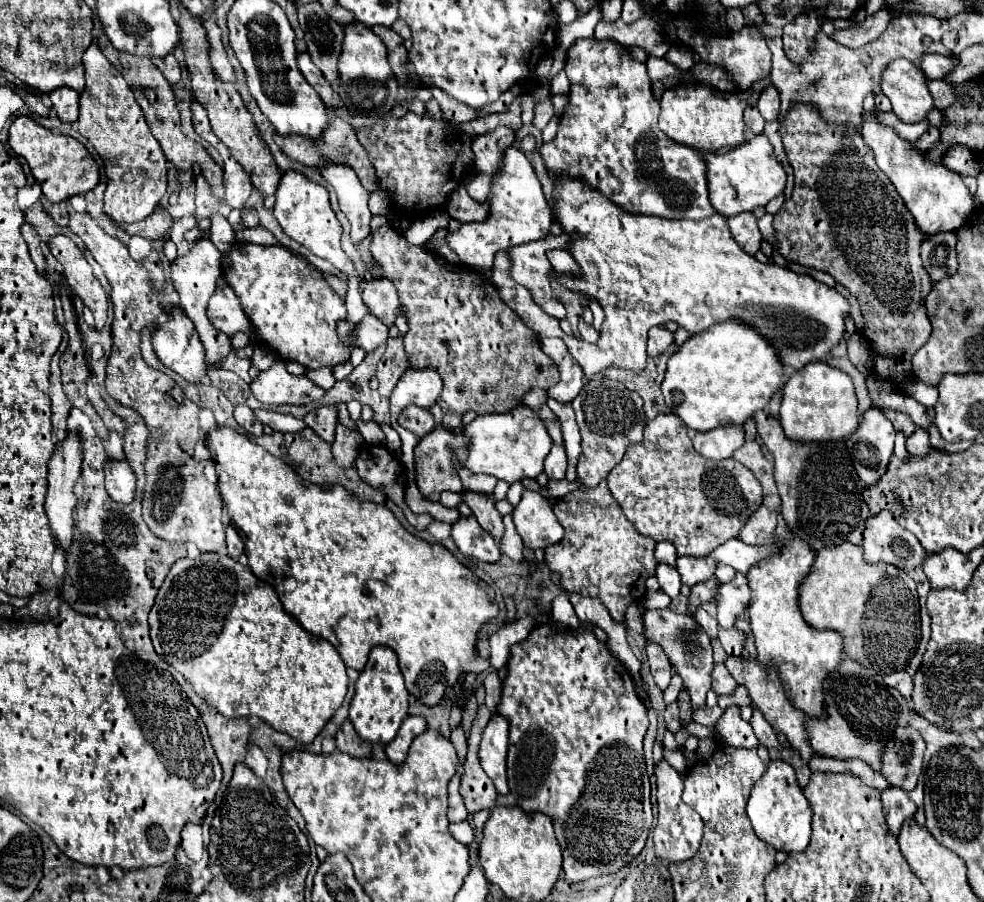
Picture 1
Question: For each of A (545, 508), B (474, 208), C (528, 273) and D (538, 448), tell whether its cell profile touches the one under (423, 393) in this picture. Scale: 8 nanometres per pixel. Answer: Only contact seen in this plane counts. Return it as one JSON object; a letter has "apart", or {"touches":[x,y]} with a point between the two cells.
{"A":"apart","B":"apart","C":"apart","D":"apart"}

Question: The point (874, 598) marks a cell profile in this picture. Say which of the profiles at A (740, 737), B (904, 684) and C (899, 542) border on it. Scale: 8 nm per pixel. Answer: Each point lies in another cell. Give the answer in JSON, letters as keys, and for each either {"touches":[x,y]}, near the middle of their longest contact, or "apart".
{"A":"apart","B":{"touches":[893,671]},"C":{"touches":[879,560]}}

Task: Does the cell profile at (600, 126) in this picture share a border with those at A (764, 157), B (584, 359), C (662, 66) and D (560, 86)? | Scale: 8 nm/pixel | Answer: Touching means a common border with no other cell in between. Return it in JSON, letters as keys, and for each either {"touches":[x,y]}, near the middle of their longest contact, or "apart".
{"A":{"touches":[706,183]},"B":{"touches":[626,210]},"C":{"touches":[647,72]},"D":{"touches":[568,80]}}

